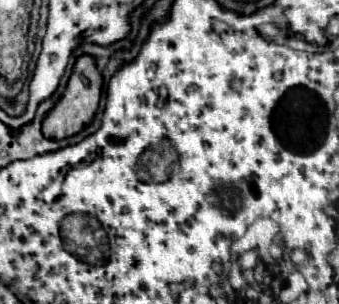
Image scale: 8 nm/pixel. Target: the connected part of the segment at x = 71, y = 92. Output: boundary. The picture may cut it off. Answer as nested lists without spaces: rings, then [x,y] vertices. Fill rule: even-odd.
[[[81,54],[73,66],[73,72],[71,72],[71,78],[67,82],[67,88],[61,96],[61,100],[49,110],[49,114],[43,118],[43,136],[47,138],[53,138],[53,140],[63,140],[63,138],[69,138],[73,134],[77,134],[83,126],[87,126],[99,106],[99,98],[101,98],[101,84],[103,84],[103,78],[101,74],[97,72],[97,66],[95,66],[95,60],[89,56],[89,54]]]

